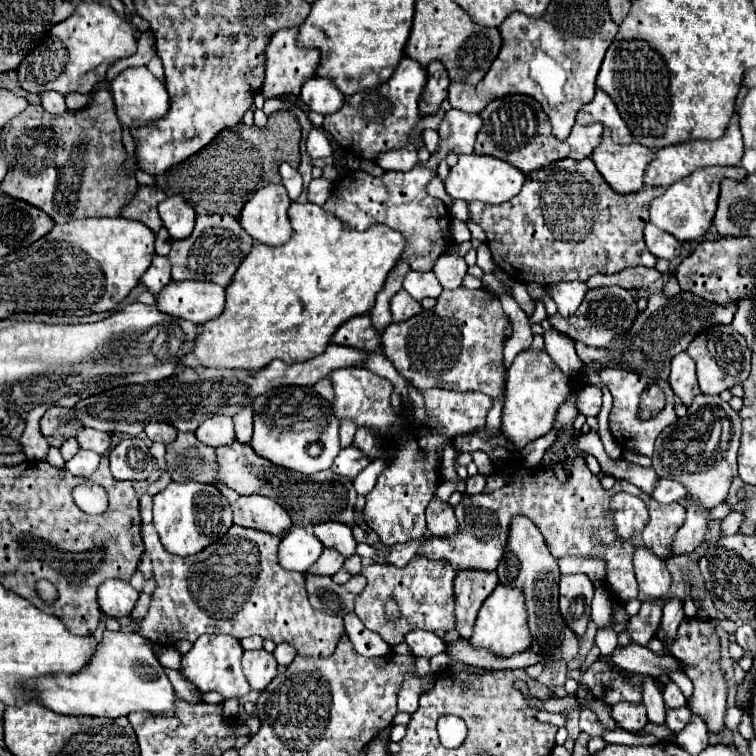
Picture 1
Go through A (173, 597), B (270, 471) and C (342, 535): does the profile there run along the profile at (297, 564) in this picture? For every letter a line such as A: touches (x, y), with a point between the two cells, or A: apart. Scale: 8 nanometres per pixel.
A: touches (279, 562)
B: touches (303, 526)
C: touches (317, 538)

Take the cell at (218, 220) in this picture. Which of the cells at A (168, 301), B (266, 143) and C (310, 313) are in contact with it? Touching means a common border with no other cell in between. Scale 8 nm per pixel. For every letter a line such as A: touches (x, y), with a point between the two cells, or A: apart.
A: touches (199, 280)
B: touches (219, 213)
C: touches (239, 265)

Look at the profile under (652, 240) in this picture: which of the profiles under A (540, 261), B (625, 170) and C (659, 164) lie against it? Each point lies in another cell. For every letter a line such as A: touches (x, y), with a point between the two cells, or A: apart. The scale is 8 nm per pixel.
A: touches (645, 242)
B: apart
C: apart

